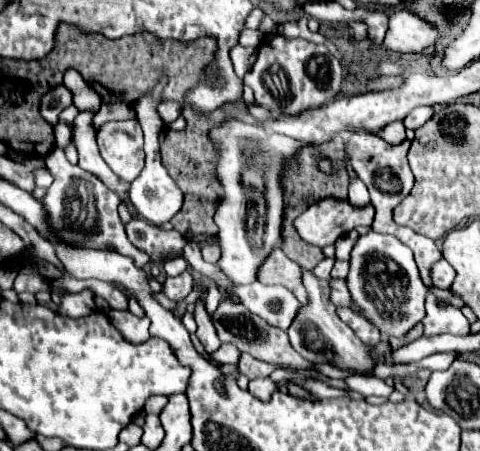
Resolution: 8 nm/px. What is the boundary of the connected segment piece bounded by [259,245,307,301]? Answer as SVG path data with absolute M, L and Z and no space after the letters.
M279 245L273 249L271 257L267 257L263 269L259 269L259 281L265 285L285 285L295 293L299 301L307 301L301 267L291 259L287 259Z

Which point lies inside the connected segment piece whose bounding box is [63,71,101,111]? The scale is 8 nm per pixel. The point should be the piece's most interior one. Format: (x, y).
(84, 98)

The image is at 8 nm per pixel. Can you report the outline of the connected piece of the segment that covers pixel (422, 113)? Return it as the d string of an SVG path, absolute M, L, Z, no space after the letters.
M415 107L405 119L403 119L403 125L407 129L419 129L423 123L427 123L429 119L433 117L433 109L431 107Z

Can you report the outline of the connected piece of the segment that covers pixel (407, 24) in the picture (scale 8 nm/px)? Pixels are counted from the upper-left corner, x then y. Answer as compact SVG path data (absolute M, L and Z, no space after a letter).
M410 3L398 5L389 18L389 31L385 35L385 47L397 53L421 53L429 47L437 31L410 12Z

